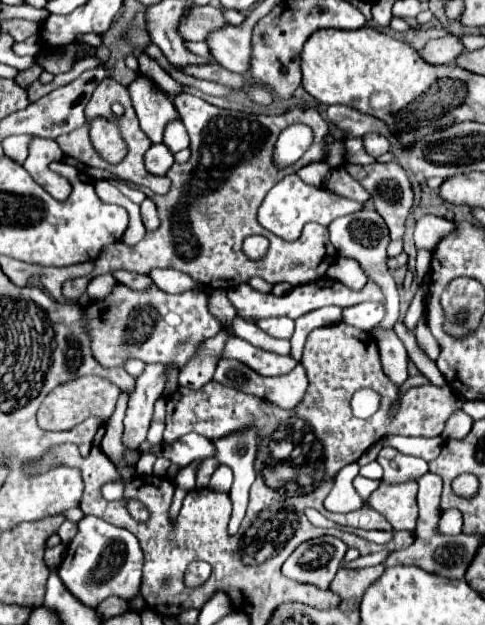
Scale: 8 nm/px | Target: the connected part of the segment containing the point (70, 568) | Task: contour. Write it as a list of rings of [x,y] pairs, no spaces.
[[[83,515],[83,519],[79,521],[79,533],[67,545],[67,557],[57,573],[63,579],[65,587],[69,587],[69,591],[73,591],[77,599],[81,599],[81,603],[95,609],[103,599],[111,595],[131,599],[141,585],[141,567],[143,555],[137,537],[133,537],[123,527],[105,523],[103,519],[97,519],[93,515]]]

